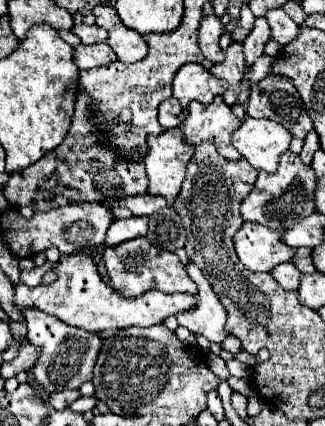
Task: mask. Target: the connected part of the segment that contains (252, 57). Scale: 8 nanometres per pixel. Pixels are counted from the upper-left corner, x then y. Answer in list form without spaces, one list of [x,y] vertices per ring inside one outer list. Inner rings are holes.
[[[265,16],[257,18],[251,34],[243,42],[243,52],[245,52],[247,64],[253,64],[263,54],[263,48],[265,48],[269,38],[271,38],[271,32],[269,32],[269,24],[265,22]]]

